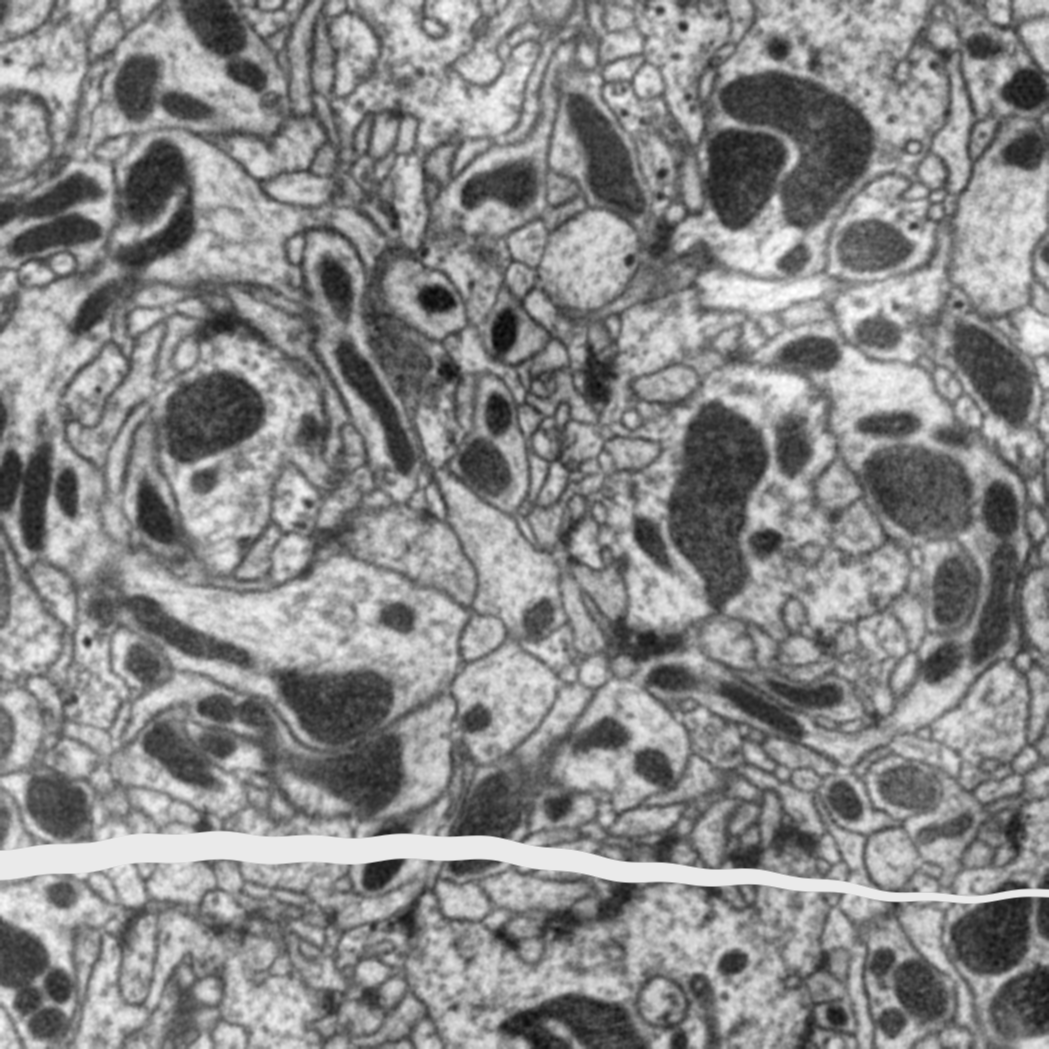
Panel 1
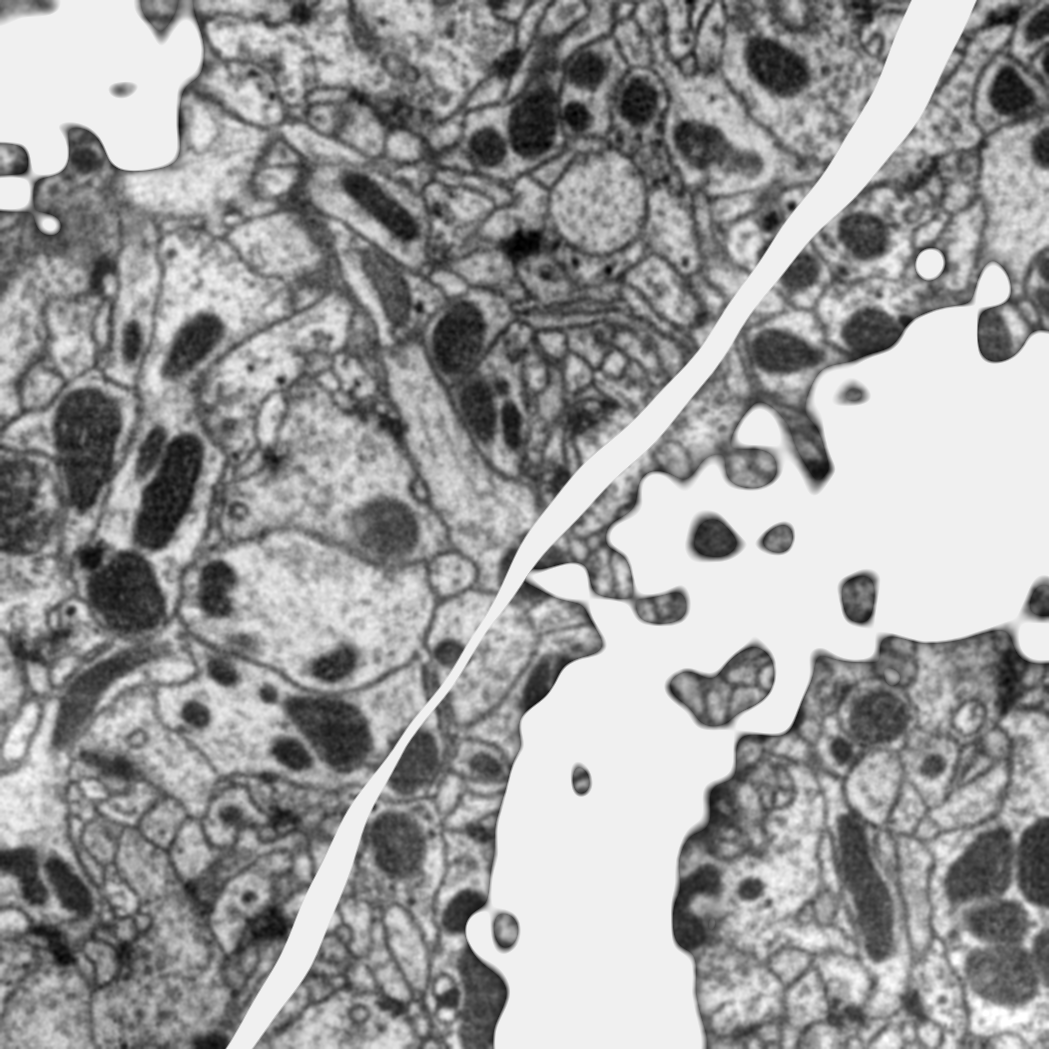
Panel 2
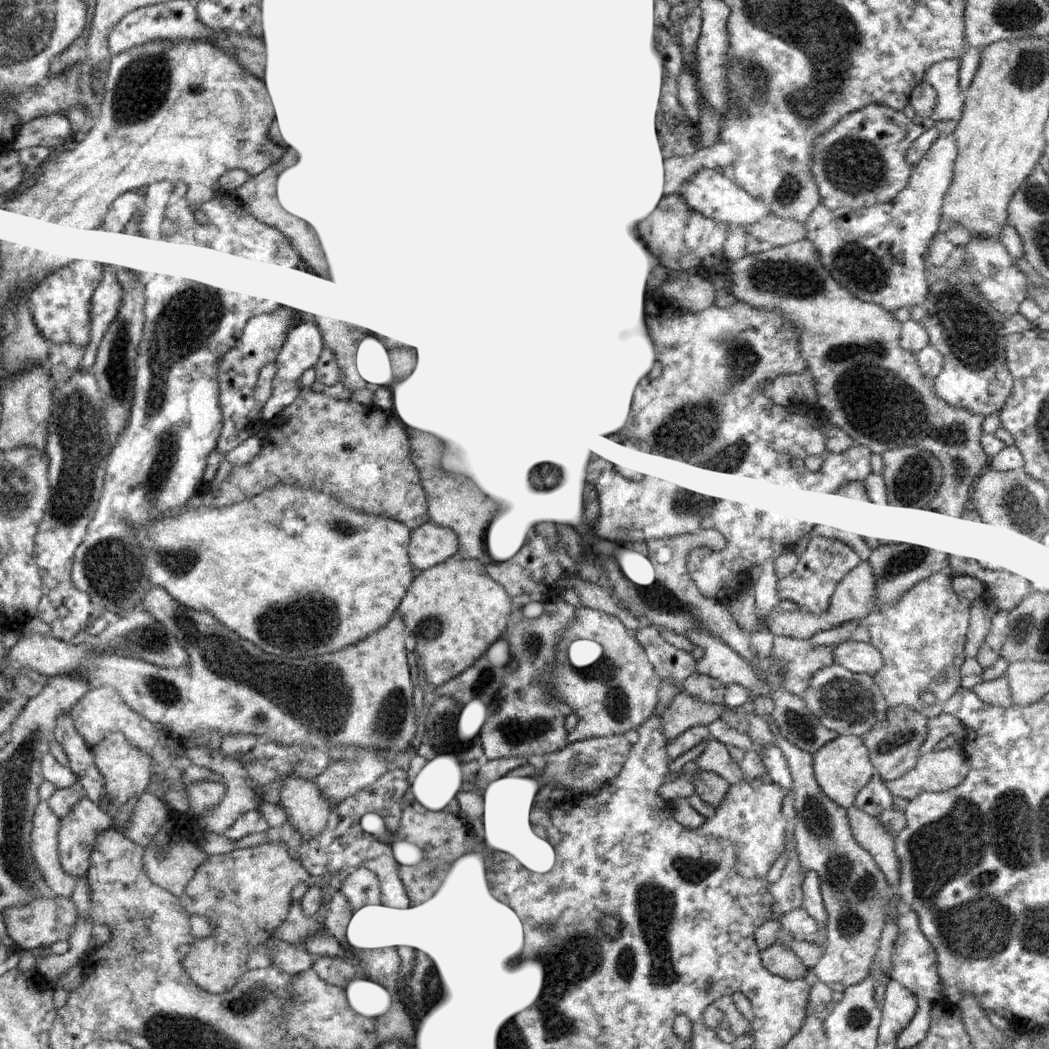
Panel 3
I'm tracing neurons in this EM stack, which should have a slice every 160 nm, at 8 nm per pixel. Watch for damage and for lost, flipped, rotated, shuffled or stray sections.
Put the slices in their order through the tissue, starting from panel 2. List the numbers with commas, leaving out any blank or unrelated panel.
2, 3, 1

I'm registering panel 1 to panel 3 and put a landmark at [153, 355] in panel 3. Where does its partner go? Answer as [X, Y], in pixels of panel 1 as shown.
[184, 448]

